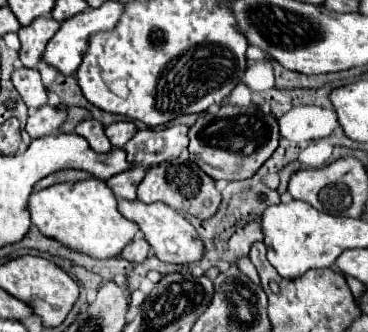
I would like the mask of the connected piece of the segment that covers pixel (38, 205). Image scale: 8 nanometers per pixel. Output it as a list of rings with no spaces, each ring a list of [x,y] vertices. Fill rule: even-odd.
[[[90,177],[76,183],[58,183],[36,191],[30,195],[30,215],[32,225],[36,225],[44,235],[66,243],[72,249],[88,253],[98,259],[108,259],[118,255],[138,233],[134,221],[126,221],[116,207],[116,197],[102,179]]]

